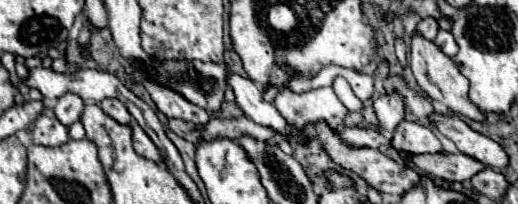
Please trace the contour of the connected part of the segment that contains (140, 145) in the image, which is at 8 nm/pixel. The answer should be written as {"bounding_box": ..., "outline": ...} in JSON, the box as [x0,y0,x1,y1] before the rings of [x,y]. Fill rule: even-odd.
{"bounding_box":[129,121,163,163],"outline":[[[131,121],[129,127],[133,129],[133,147],[135,147],[137,155],[141,155],[141,157],[145,157],[145,159],[151,159],[151,161],[163,163],[163,159],[161,159],[157,147],[155,147],[153,141],[145,135],[145,131],[143,131],[135,121]]]}

